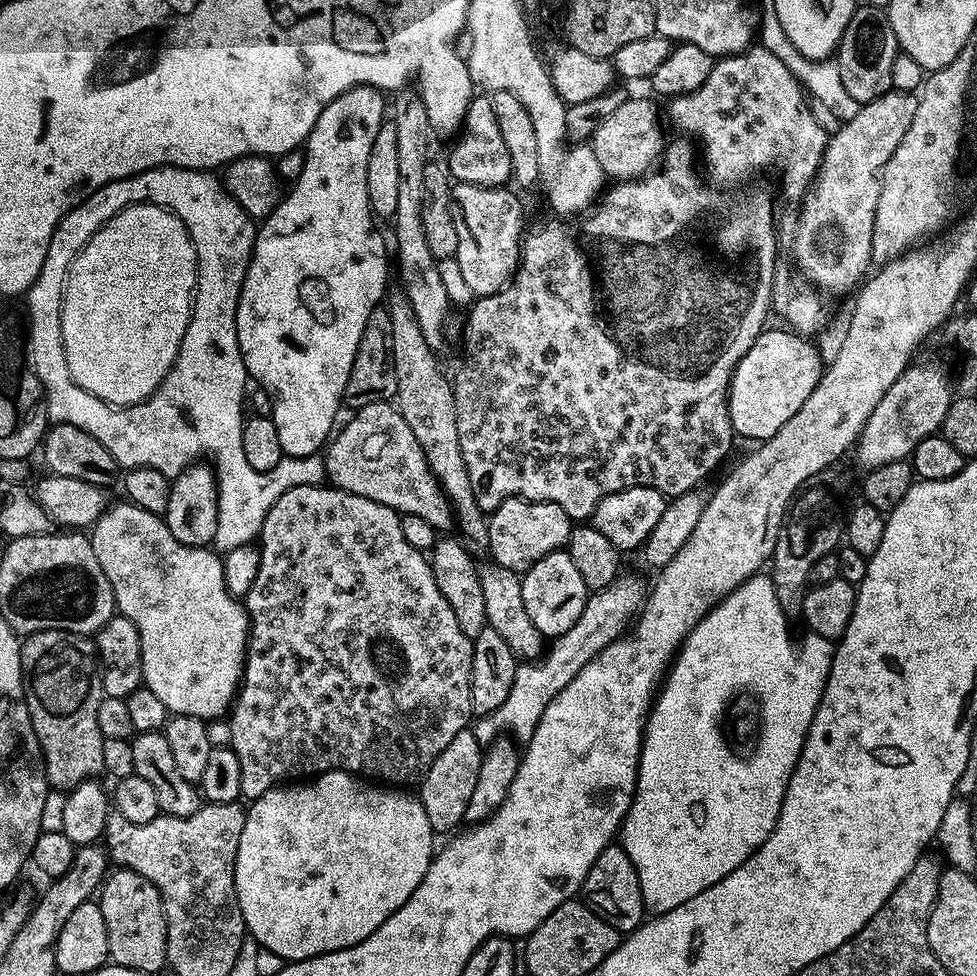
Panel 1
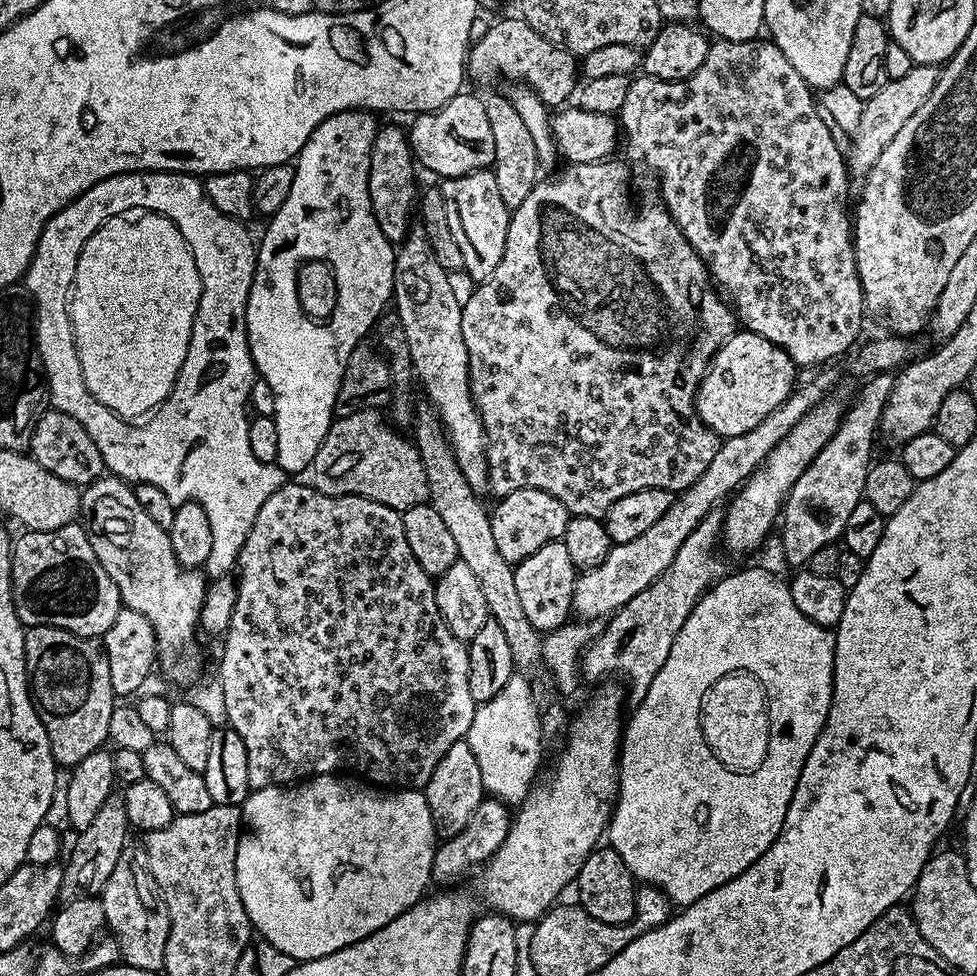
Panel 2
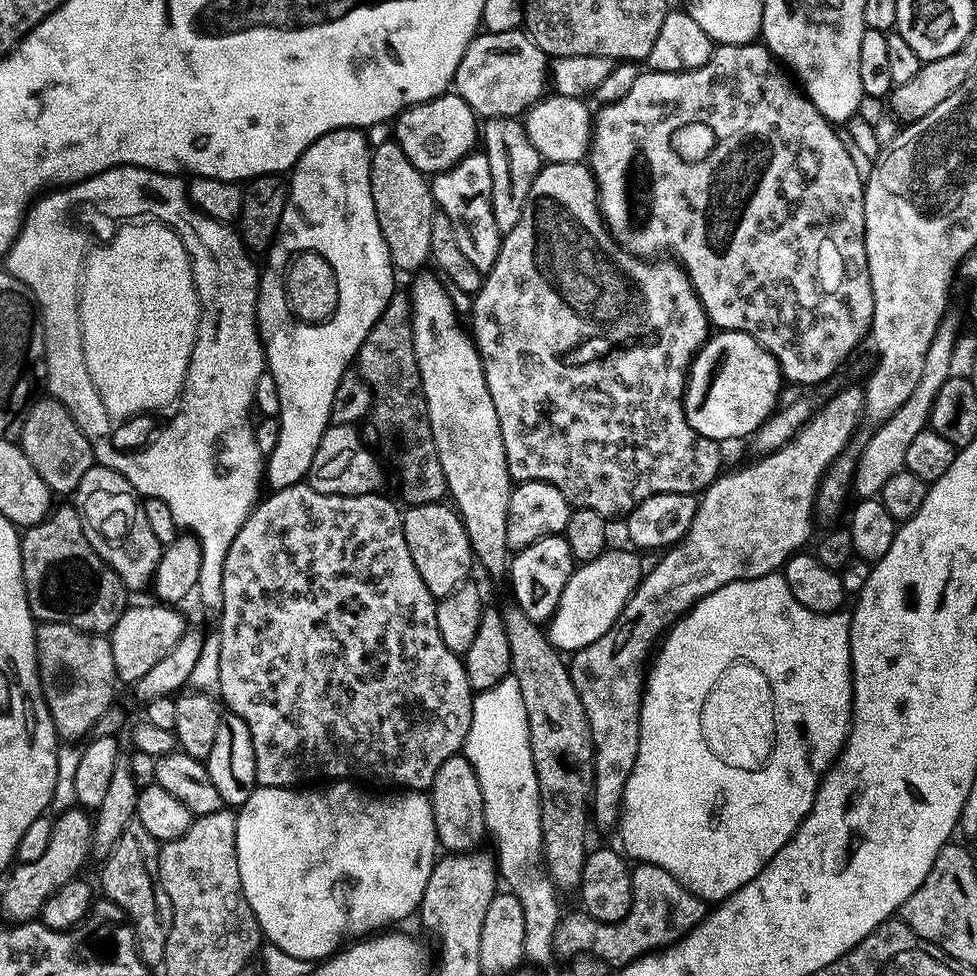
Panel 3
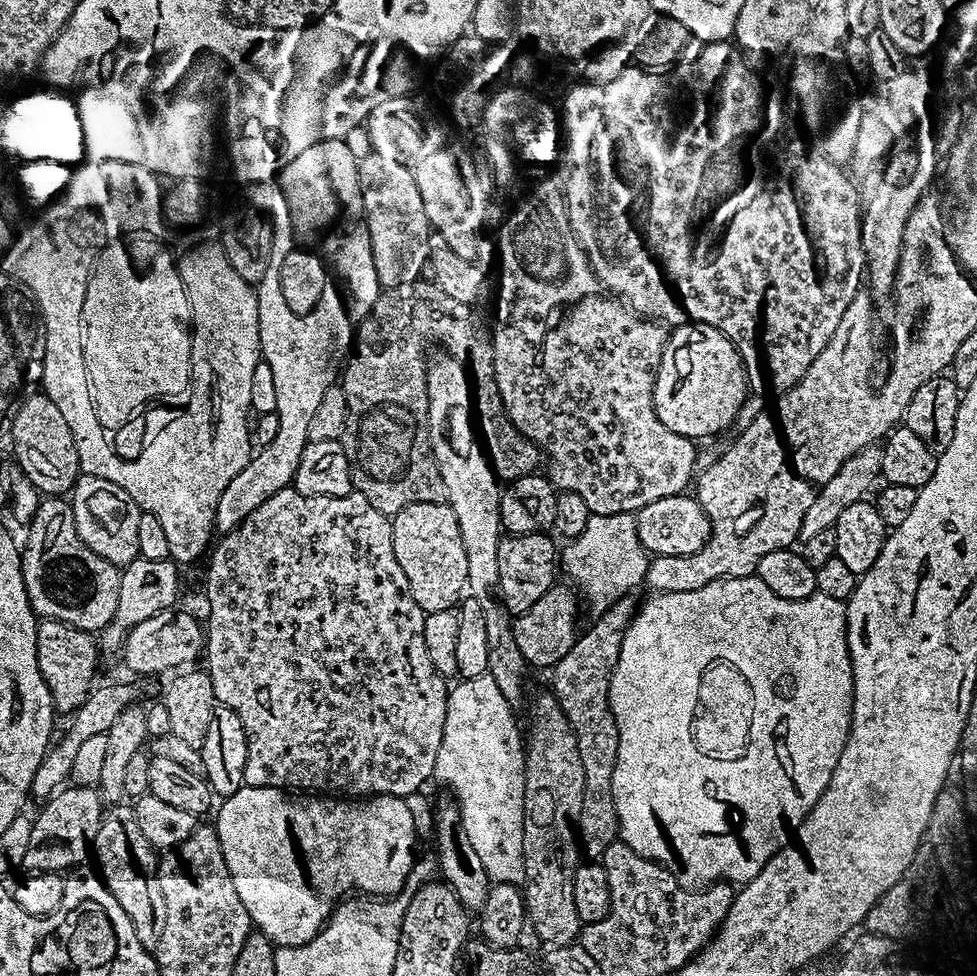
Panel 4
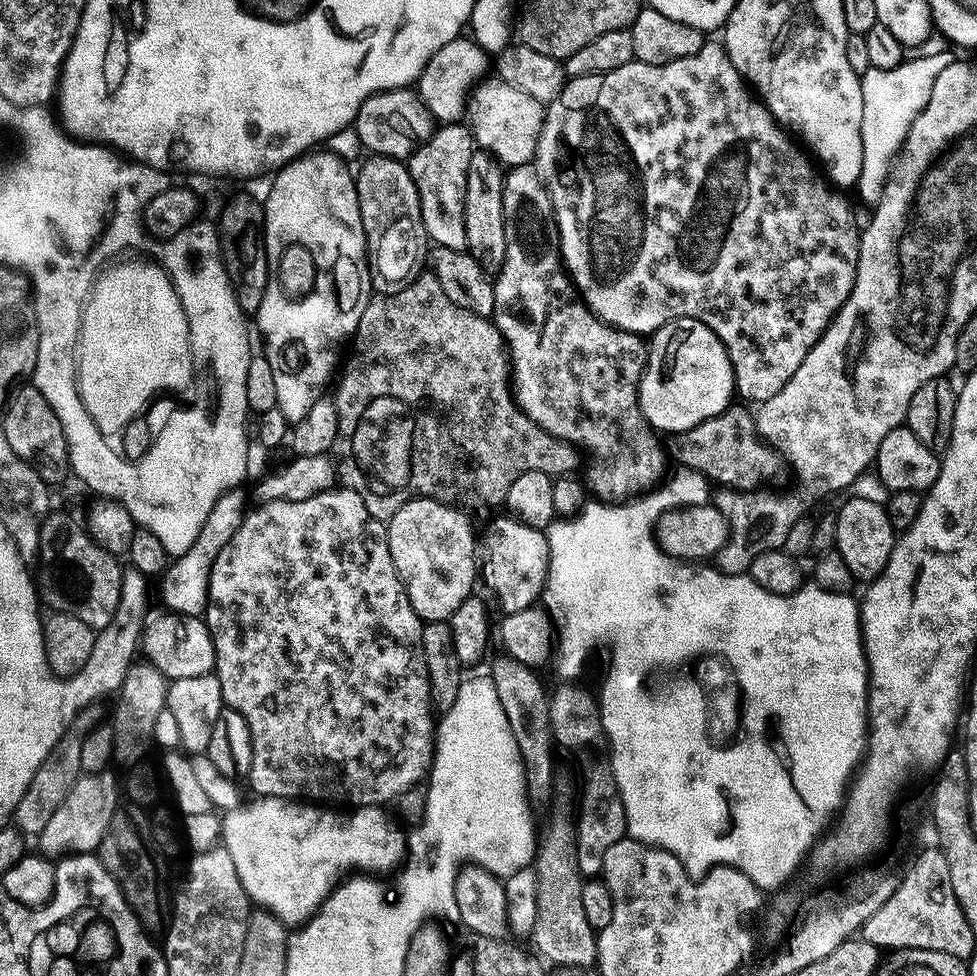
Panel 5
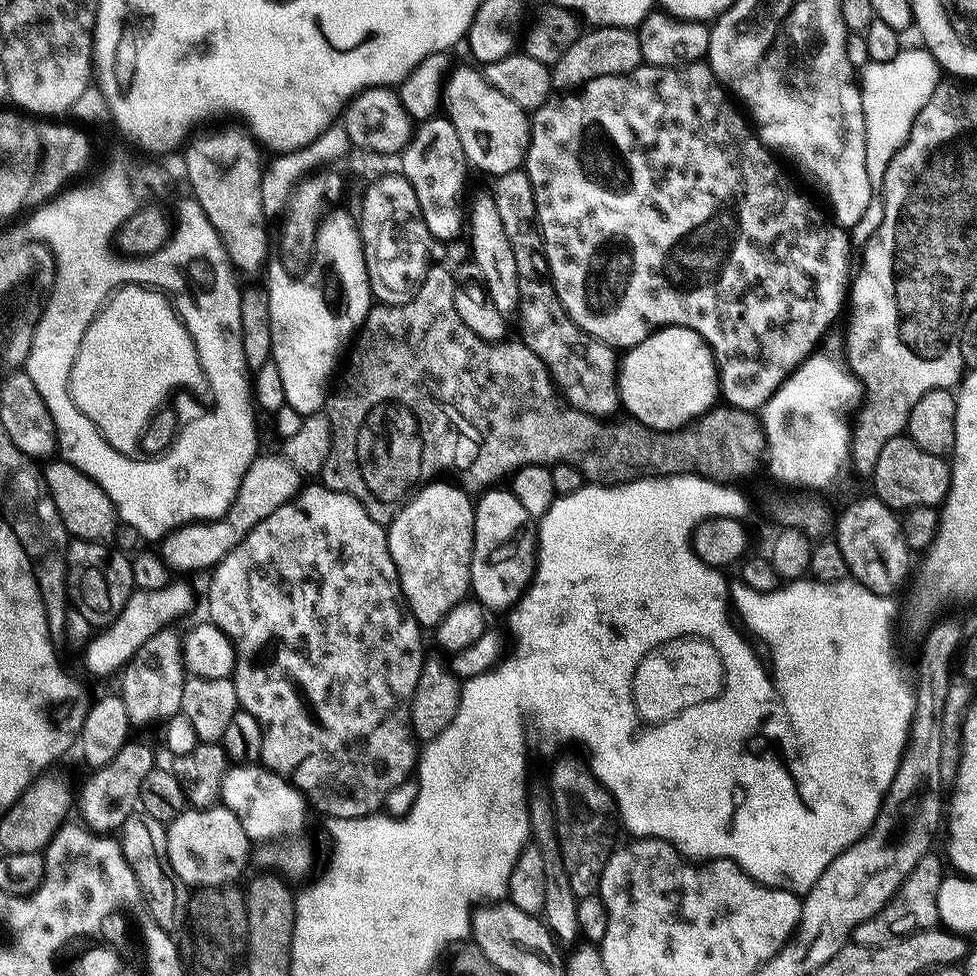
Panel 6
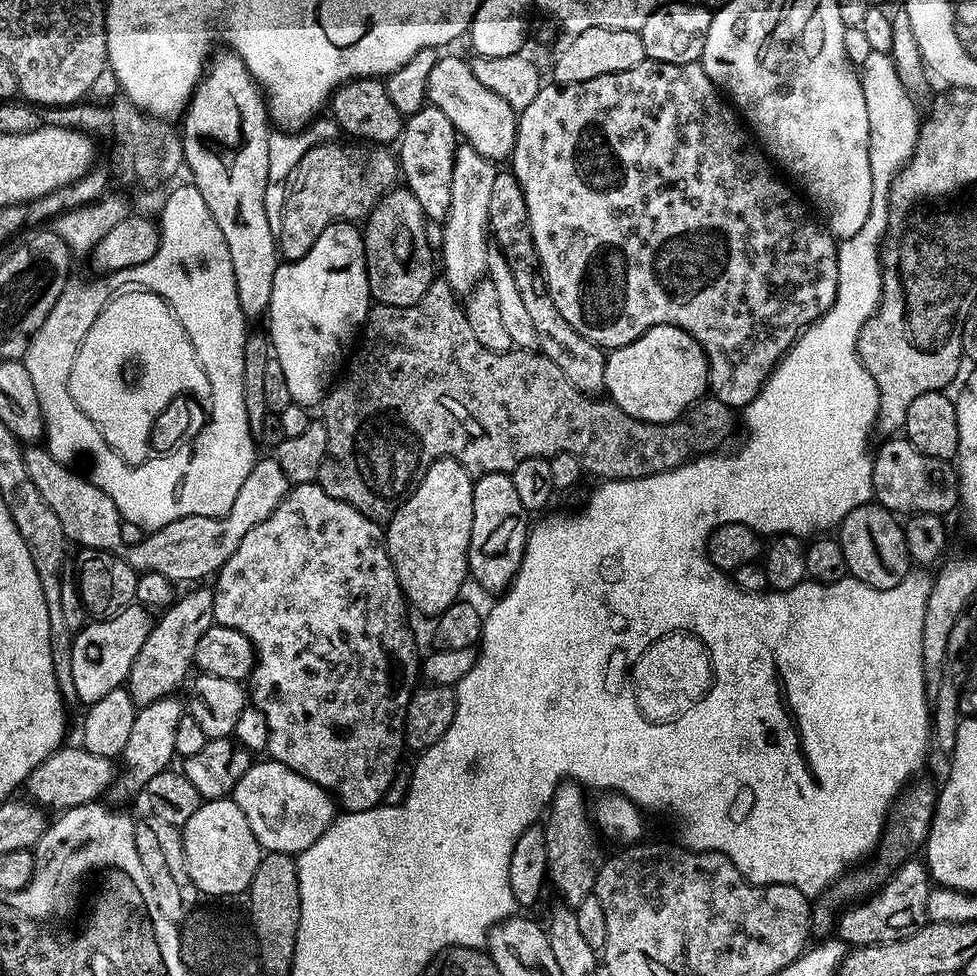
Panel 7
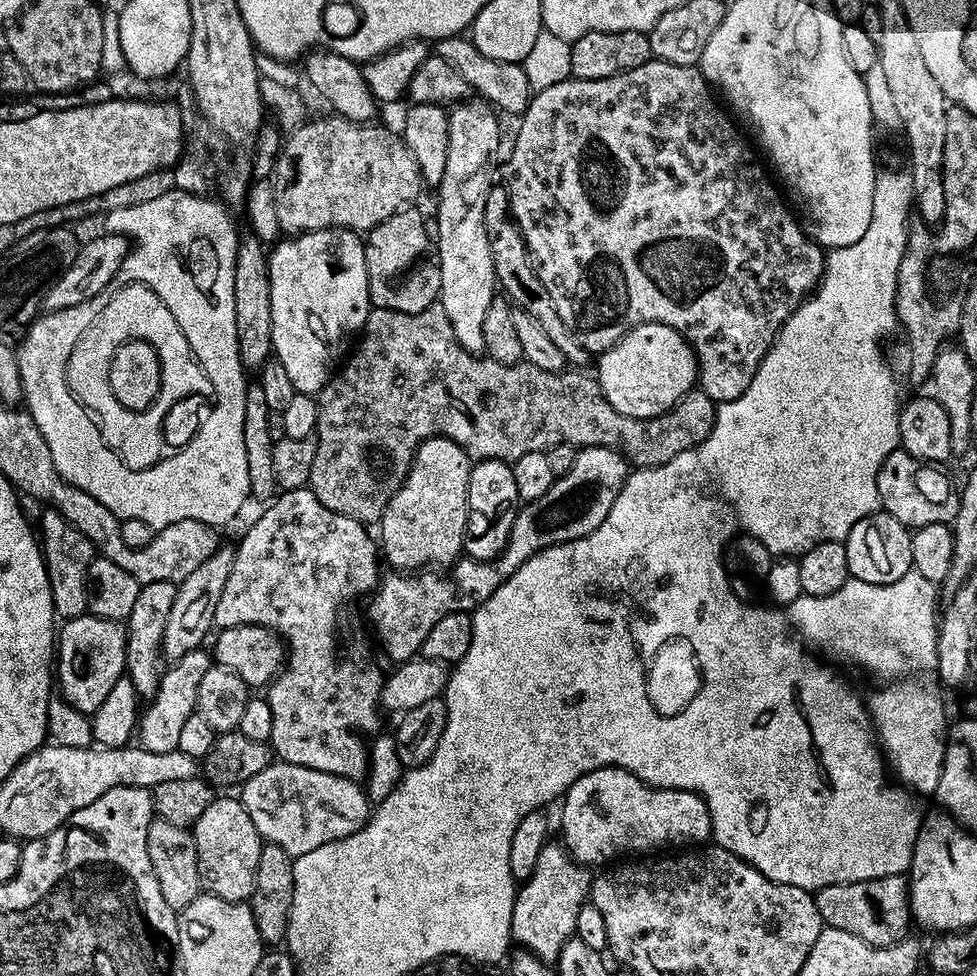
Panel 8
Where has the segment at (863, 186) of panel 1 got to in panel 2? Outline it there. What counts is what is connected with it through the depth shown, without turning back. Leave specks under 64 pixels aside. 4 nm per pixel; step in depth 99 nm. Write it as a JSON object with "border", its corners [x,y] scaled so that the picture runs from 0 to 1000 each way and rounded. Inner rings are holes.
{"border":[[[939,66],[933,69],[931,76],[927,76],[927,80],[910,82],[907,88],[903,88],[903,92],[899,92],[899,96],[895,96],[895,100],[884,103],[880,129],[870,139],[872,153],[867,153],[866,156],[868,175],[873,181],[887,181],[895,166],[899,166],[903,154],[907,154],[907,150],[915,145],[915,137],[919,137],[919,133],[923,133],[923,129],[927,129],[927,125],[931,125],[931,121],[940,117],[940,109],[944,109],[944,105],[952,100],[959,79],[960,74],[955,67]]]}

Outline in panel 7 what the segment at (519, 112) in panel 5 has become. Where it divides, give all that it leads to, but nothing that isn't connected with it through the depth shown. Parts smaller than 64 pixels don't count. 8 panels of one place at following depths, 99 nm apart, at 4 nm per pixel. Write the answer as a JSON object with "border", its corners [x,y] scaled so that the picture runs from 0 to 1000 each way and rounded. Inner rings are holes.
{"border":[[[467,57],[452,58],[439,72],[438,78],[436,77],[436,102],[441,110],[452,113],[452,117],[456,117],[456,121],[461,121],[463,134],[467,136],[468,140],[473,141],[474,147],[489,154],[489,158],[493,158],[493,162],[513,166],[512,164],[519,165],[523,161],[528,149],[530,117],[522,109],[522,105],[510,100],[510,96],[506,96],[506,92],[497,92],[497,88],[493,88],[493,84],[489,84],[489,80],[485,80],[482,65],[478,60],[470,61]]]}

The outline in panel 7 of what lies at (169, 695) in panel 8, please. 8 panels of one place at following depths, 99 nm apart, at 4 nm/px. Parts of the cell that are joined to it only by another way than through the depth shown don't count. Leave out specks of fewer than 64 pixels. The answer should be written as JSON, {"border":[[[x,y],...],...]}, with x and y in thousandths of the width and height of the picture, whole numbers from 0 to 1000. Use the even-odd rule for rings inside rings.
{"border":[[[179,712],[167,713],[162,719],[146,722],[140,728],[133,756],[125,772],[128,787],[120,794],[113,808],[114,815],[119,815],[123,820],[131,820],[134,816],[142,817],[154,797],[175,784],[172,782],[180,775],[178,751],[182,748],[182,736],[190,733],[189,722],[185,718],[183,721],[180,716]]]}

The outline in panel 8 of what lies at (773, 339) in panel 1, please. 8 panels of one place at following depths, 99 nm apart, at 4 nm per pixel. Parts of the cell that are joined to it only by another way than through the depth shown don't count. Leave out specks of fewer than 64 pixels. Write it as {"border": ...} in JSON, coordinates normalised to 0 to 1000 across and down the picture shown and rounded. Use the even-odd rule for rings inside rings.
{"border":[[[655,332],[652,336],[645,337],[632,352],[625,352],[619,361],[613,362],[612,369],[614,374],[608,380],[608,385],[614,390],[620,412],[624,412],[628,420],[649,428],[665,428],[684,422],[714,393],[712,362],[700,344],[694,342],[694,338],[681,332]]]}

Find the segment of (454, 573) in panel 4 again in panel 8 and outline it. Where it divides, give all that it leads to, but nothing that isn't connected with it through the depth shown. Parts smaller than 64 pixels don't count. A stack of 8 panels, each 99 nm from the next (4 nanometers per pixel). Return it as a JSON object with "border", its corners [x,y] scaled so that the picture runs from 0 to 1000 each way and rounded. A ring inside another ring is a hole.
{"border":[[[445,447],[436,453],[430,455],[430,460],[426,463],[426,467],[422,470],[422,481],[418,484],[418,489],[414,491],[414,497],[405,503],[399,510],[399,514],[395,518],[395,523],[391,527],[387,538],[387,557],[391,563],[391,570],[394,575],[401,577],[400,581],[405,584],[434,584],[439,580],[450,580],[446,578],[455,578],[462,580],[472,573],[475,566],[475,548],[479,546],[479,491],[483,485],[483,475],[481,468],[473,461],[473,457],[469,457],[461,449],[455,447]]]}

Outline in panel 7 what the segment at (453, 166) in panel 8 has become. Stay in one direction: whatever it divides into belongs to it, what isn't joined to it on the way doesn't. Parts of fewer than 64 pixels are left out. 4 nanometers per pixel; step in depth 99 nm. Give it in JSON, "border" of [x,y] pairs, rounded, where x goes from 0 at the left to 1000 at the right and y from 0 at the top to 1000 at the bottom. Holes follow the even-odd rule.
{"border":[[[477,147],[467,153],[465,162],[465,186],[461,195],[461,215],[452,227],[454,234],[454,266],[452,262],[452,283],[463,298],[478,301],[496,286],[499,277],[502,257],[502,235],[499,216],[502,215],[502,195],[510,172],[505,165],[493,162],[489,154]]]}

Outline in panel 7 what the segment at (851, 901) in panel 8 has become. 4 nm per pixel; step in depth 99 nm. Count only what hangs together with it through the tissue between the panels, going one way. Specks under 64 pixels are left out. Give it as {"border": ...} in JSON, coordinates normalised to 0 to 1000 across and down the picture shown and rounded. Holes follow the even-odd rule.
{"border":[[[930,879],[905,903],[899,914],[859,935],[854,949],[855,958],[866,968],[878,972],[892,967],[915,965],[936,957],[944,948],[951,946],[950,921],[954,918],[954,910],[956,903],[950,897],[949,884],[942,879]]]}

